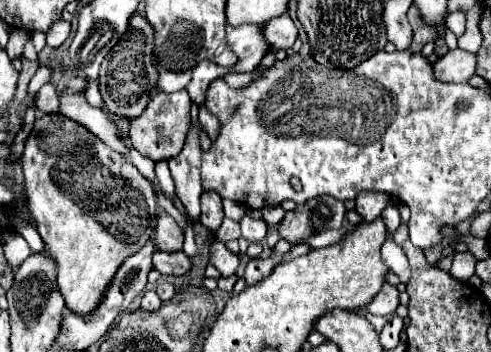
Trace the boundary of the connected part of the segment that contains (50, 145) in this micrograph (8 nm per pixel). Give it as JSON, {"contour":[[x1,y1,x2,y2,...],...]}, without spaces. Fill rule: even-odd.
{"contour":[[49,115,35,121,33,131,25,141,21,169,25,177,23,189,27,209,35,219,37,231,47,245,51,259,57,263,57,285,65,305,79,315,89,315,101,301,123,259,137,253,153,235,157,211,153,185,135,165,127,163,117,151,103,145,101,139,89,133,83,125,63,115]]}

